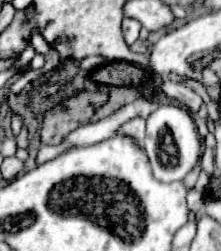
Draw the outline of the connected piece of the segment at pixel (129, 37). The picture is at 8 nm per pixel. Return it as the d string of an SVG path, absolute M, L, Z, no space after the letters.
M124 18L124 40L128 46L132 46L136 42L138 34L140 34L140 22Z

